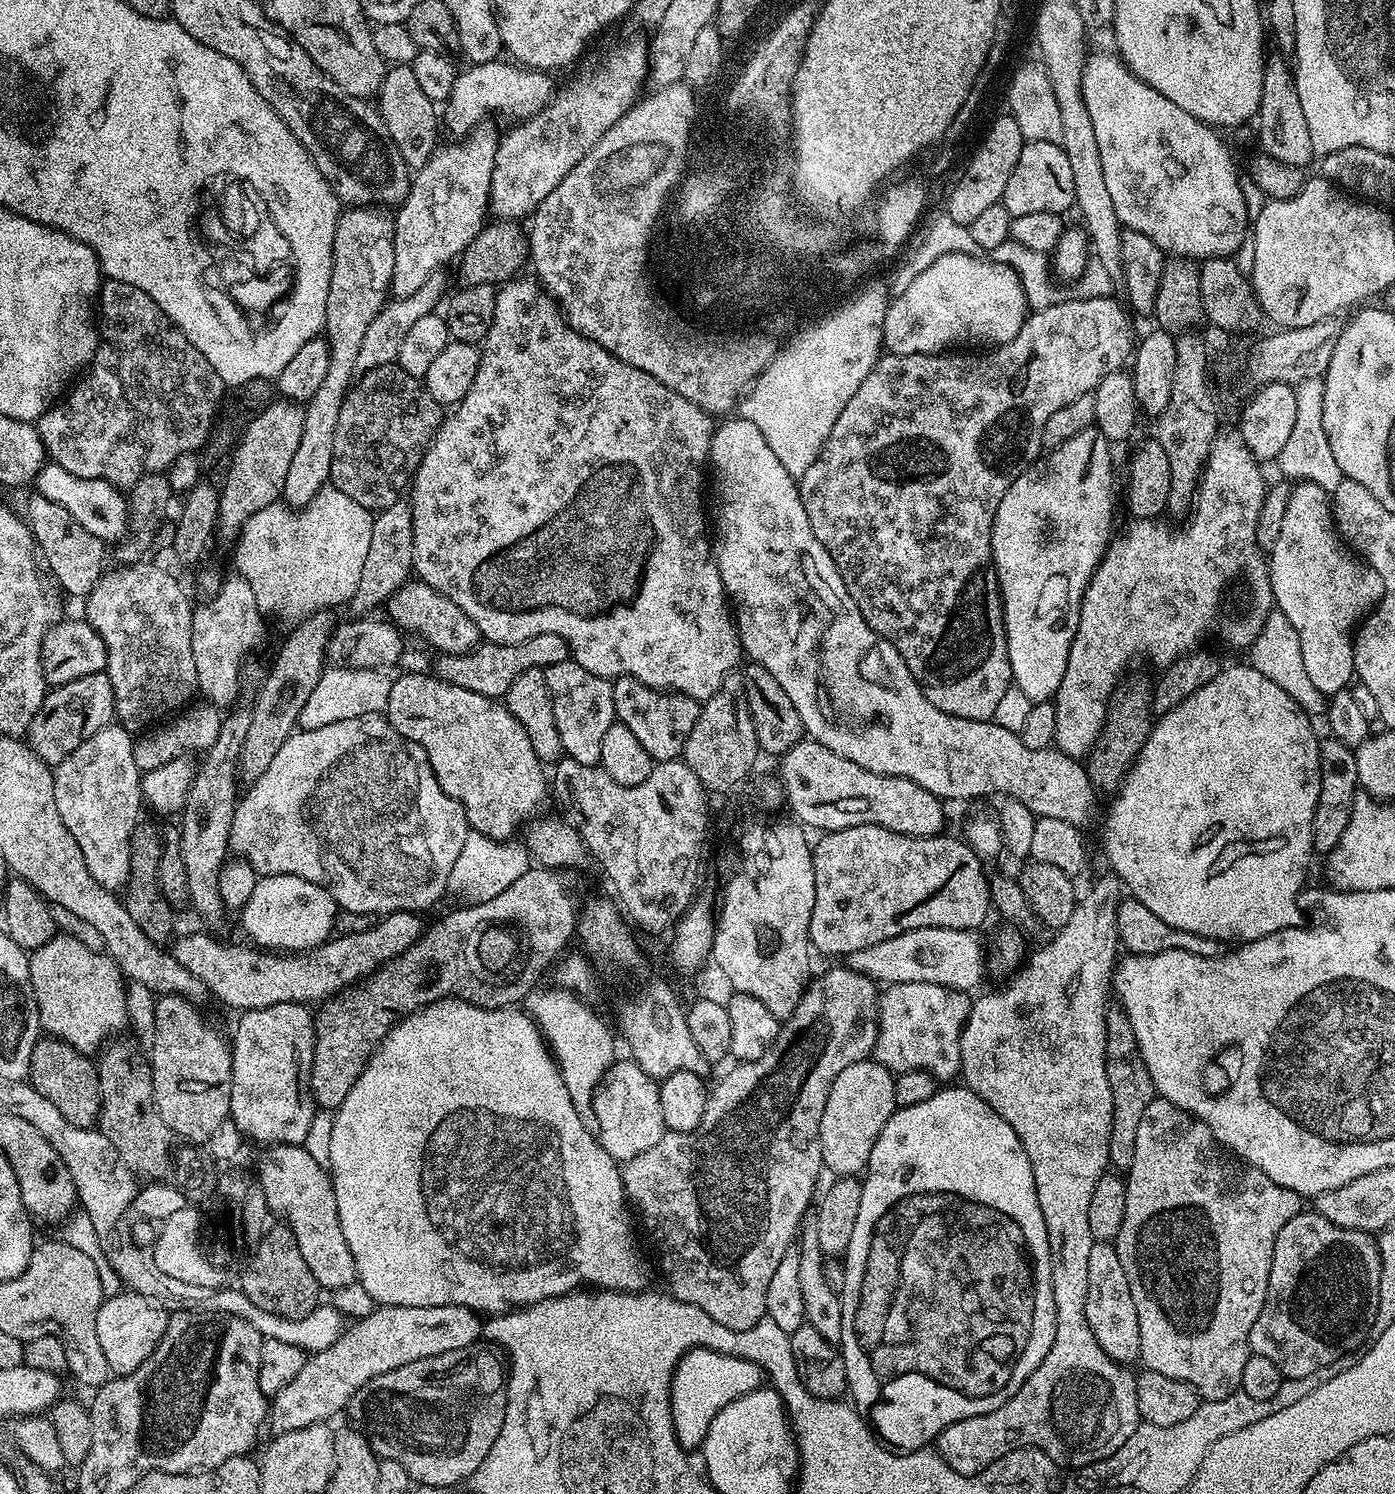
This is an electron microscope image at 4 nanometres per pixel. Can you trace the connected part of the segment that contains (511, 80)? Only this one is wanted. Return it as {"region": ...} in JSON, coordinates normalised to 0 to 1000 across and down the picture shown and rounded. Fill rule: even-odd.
{"region":[[[359,39],[350,42],[338,43],[335,47],[328,49],[323,63],[319,68],[317,74],[317,82],[325,89],[325,91],[333,91],[342,85],[348,78],[358,75],[369,81],[384,78],[396,67],[399,61],[399,56],[395,49],[388,46],[371,45],[365,41]]]}

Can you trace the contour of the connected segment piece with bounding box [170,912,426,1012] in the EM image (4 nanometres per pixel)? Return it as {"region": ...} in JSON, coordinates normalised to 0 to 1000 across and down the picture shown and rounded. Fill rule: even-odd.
{"region":[[[280,610],[270,615],[270,620],[259,622],[259,625],[241,625],[227,635],[216,639],[199,639],[184,633],[174,635],[172,632],[160,632],[146,622],[127,626],[122,637],[125,642],[130,644],[130,647],[133,647],[133,649],[136,649],[136,652],[139,652],[139,655],[146,658],[147,662],[151,666],[153,664],[163,675],[178,677],[199,673],[202,671],[224,673],[237,669],[246,661],[263,656],[272,646],[297,633],[305,620],[305,616],[301,615],[297,610]]]}

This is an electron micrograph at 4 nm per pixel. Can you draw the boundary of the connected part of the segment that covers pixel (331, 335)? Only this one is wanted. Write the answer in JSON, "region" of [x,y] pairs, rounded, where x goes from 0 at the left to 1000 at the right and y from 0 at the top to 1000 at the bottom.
{"region":[[[275,138],[250,139],[244,141],[244,148],[241,149],[232,221],[237,234],[237,246],[234,247],[234,254],[228,258],[225,266],[217,271],[216,294],[208,309],[202,333],[203,337],[210,341],[219,339],[236,323],[237,309],[239,307],[239,288],[242,288],[245,269],[249,266],[249,260],[256,251],[259,224],[262,224],[265,216],[268,216],[280,198],[282,183],[282,159],[282,145]]]}

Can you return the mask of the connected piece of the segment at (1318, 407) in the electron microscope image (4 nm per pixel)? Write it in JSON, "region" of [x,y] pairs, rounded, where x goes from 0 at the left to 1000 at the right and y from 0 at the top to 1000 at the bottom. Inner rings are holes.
{"region":[[[946,253],[935,254],[928,258],[928,260],[930,266],[930,275],[929,275],[928,286],[919,304],[915,305],[914,313],[918,313],[918,316],[920,318],[918,319],[923,320],[924,322],[934,323],[939,321],[943,325],[948,325],[948,328],[954,331],[956,328],[959,328],[959,323],[962,323],[964,320],[959,309],[956,309],[956,303],[953,301],[951,288],[948,286],[949,255]]]}

